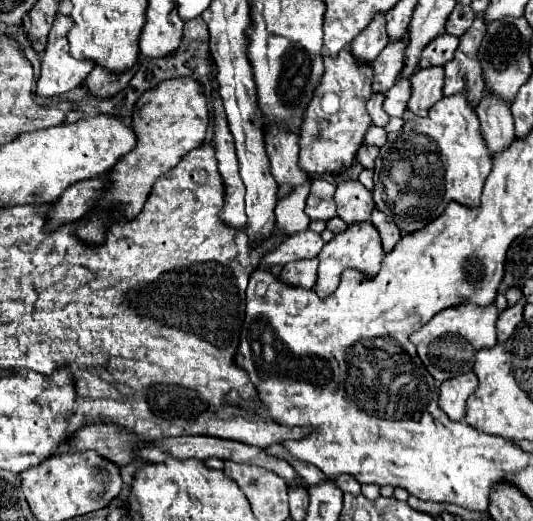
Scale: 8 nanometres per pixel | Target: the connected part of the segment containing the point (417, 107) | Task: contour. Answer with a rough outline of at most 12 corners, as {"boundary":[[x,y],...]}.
{"boundary":[[443,68],[417,70],[407,108],[427,116],[443,98]]}

